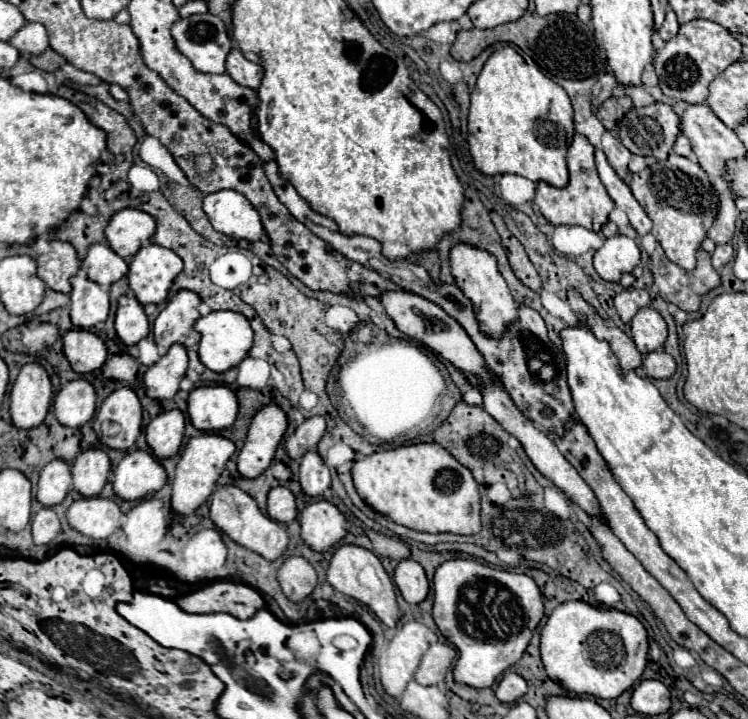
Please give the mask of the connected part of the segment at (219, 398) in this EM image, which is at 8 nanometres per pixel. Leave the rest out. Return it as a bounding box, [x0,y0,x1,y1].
[188,385,236,433]

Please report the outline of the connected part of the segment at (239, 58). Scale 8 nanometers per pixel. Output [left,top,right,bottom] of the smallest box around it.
[226,49,264,89]

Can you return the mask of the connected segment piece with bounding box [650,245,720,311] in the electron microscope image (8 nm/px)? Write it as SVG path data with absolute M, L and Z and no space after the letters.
M656 245L656 251L652 253L650 257L650 263L652 263L652 275L654 275L654 285L656 289L660 291L660 297L668 303L674 303L678 305L680 309L684 311L698 311L700 309L700 303L702 303L702 297L712 291L714 287L720 285L720 275L718 271L712 267L710 263L710 253L706 253L704 249L698 249L698 265L692 269L692 271L686 271L682 267L678 267L676 263L672 263L666 255L664 255L664 249L660 245Z

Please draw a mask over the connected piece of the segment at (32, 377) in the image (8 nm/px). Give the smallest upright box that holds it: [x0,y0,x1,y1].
[10,361,52,429]

